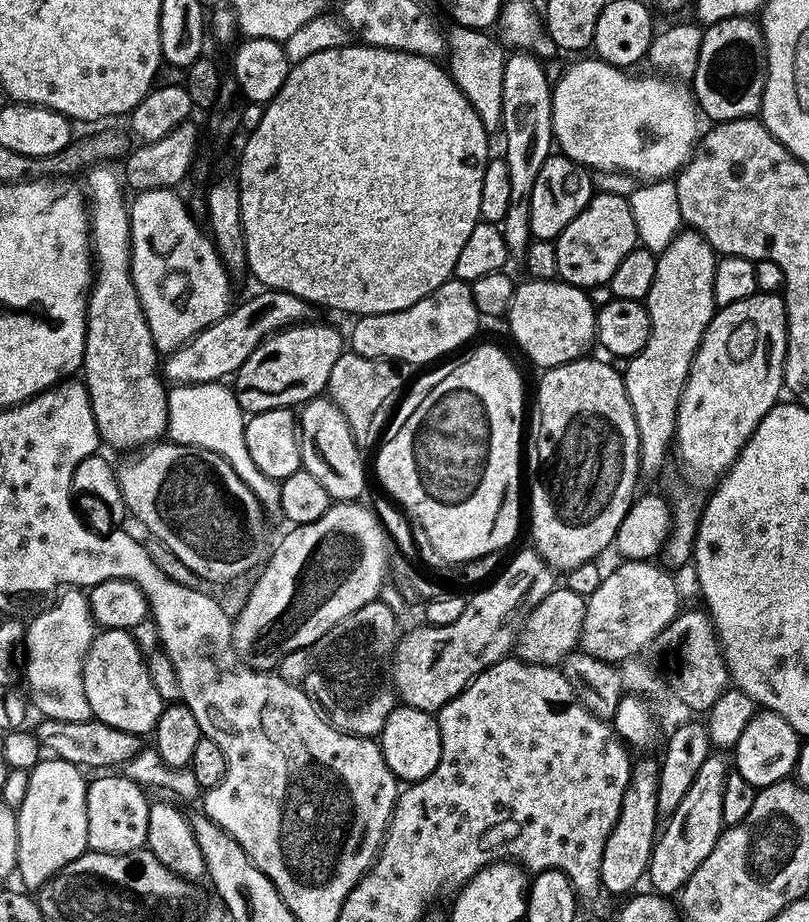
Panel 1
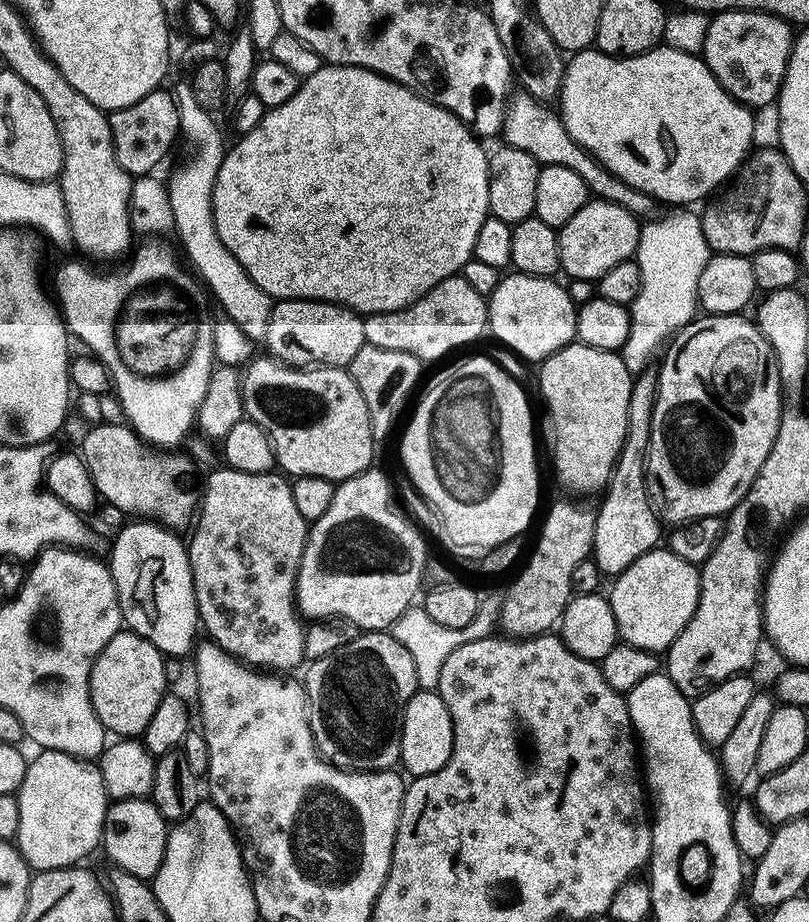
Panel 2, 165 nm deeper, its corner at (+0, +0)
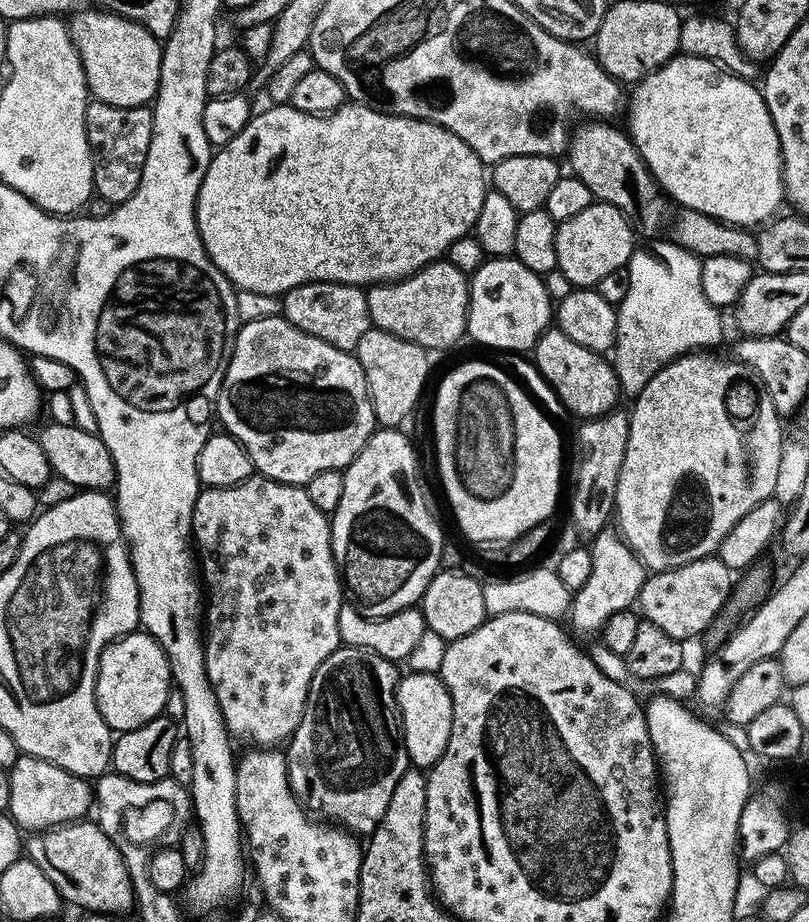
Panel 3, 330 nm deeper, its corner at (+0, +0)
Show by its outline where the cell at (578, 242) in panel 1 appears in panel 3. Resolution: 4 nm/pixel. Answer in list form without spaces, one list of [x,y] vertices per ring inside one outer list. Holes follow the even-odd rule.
[[[593,202],[590,210],[582,210],[578,218],[570,218],[558,227],[556,249],[560,263],[559,275],[564,275],[577,289],[595,289],[602,278],[614,274],[614,270],[628,267],[638,247],[635,235],[637,233],[632,221],[618,209],[603,202]]]

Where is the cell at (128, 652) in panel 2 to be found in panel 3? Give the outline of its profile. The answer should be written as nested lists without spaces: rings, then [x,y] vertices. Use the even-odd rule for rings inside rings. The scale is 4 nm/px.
[[[143,630],[117,640],[109,646],[100,660],[96,683],[96,701],[102,718],[113,733],[133,732],[165,715],[168,695],[174,692],[172,663],[164,647]]]

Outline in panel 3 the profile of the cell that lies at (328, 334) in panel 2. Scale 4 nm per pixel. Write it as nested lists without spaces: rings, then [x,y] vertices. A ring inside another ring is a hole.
[[[303,284],[286,293],[282,303],[284,319],[295,328],[330,342],[343,352],[356,349],[358,342],[362,342],[364,335],[374,327],[370,318],[368,293],[355,284]]]

